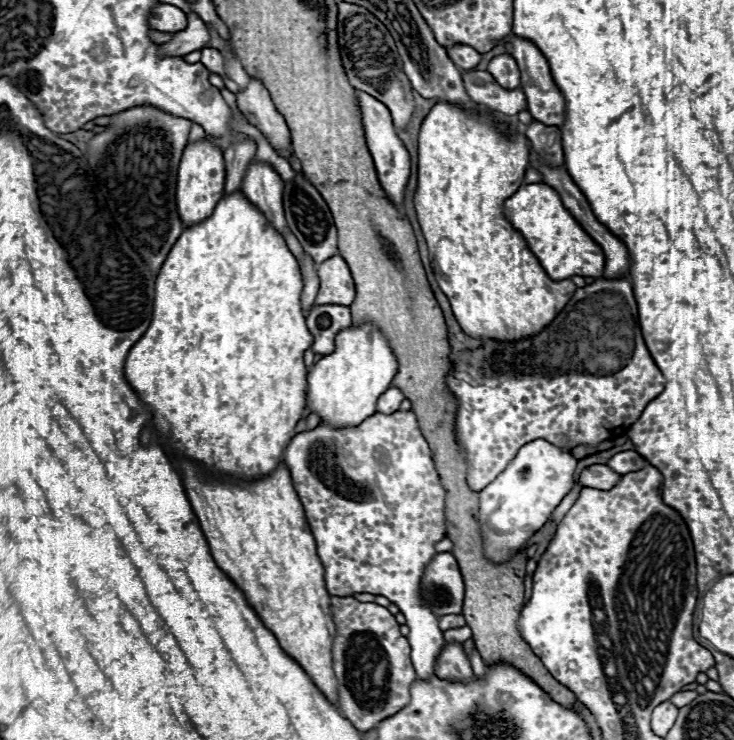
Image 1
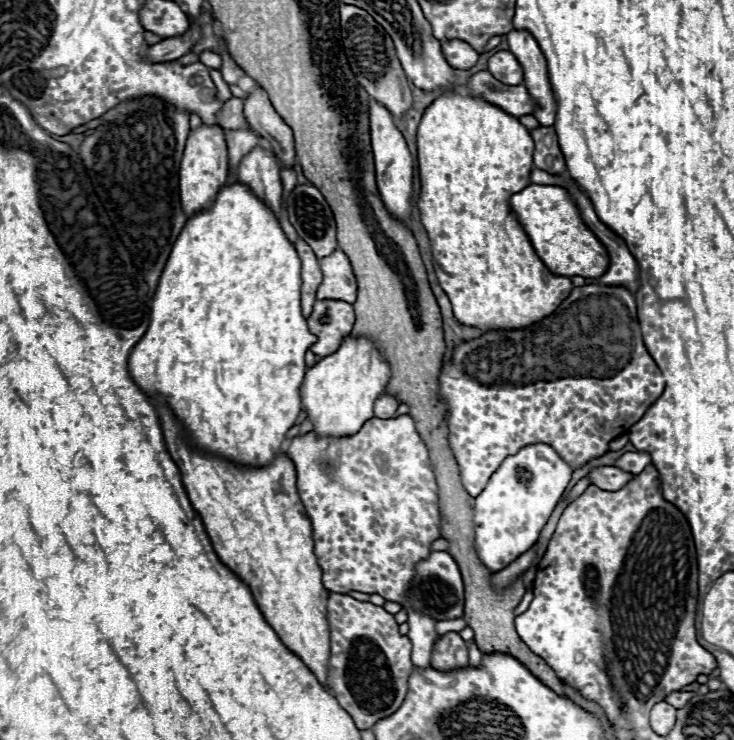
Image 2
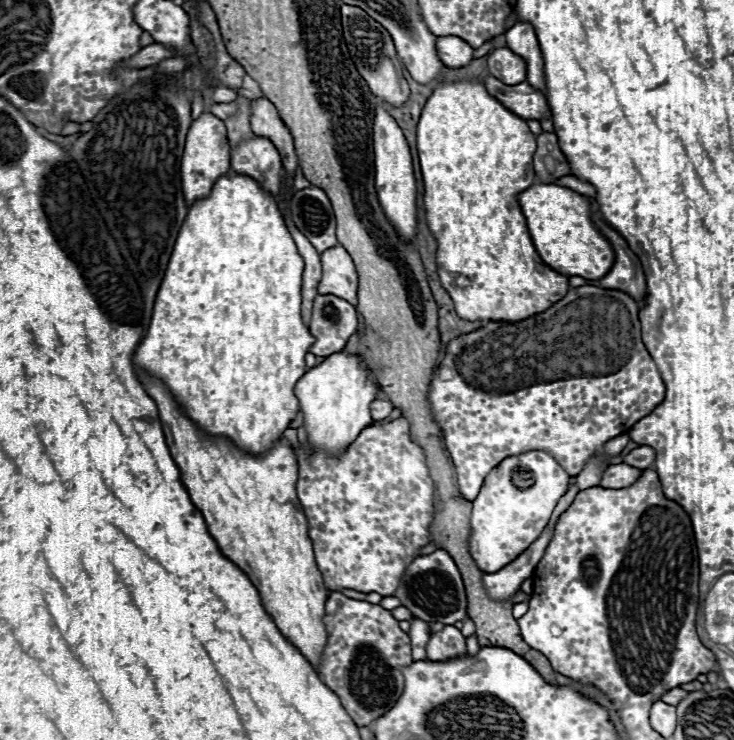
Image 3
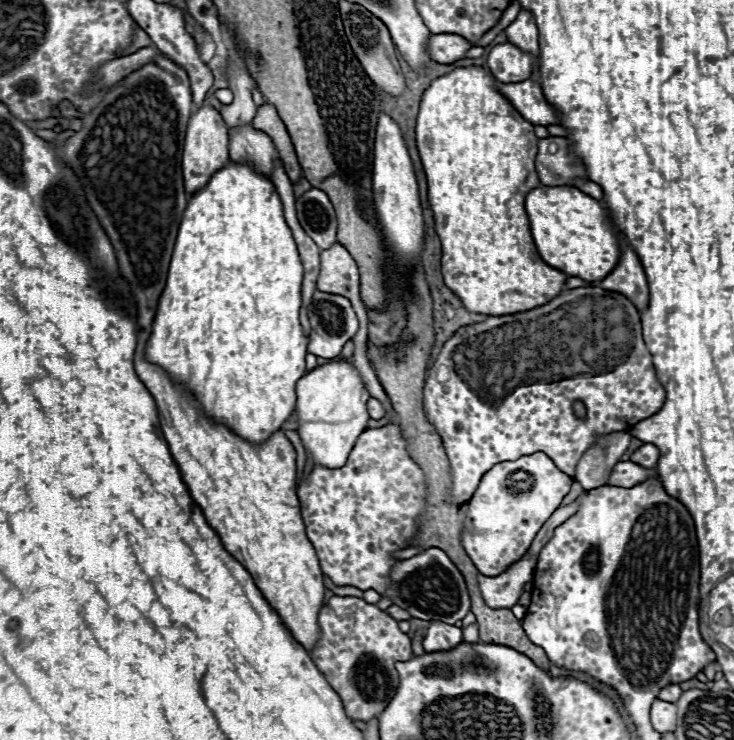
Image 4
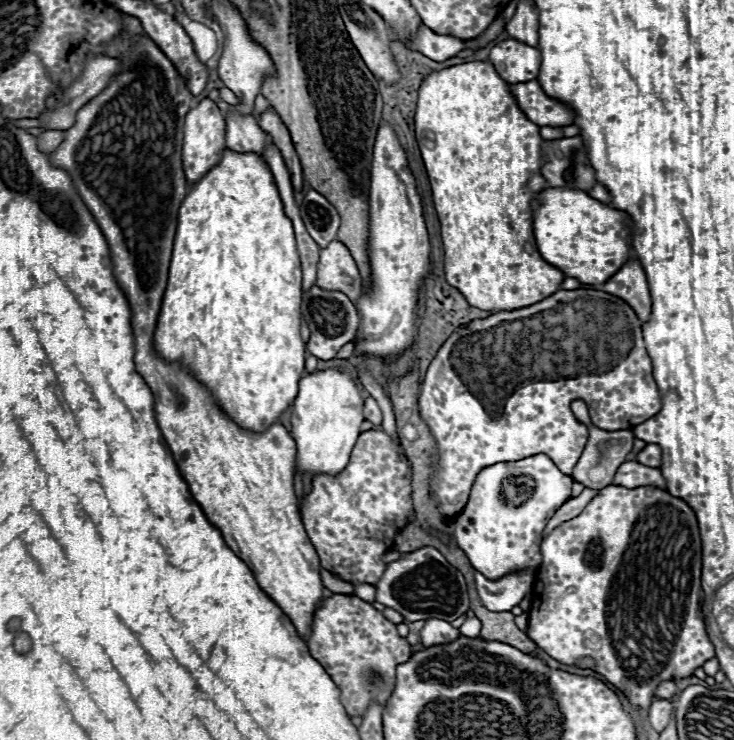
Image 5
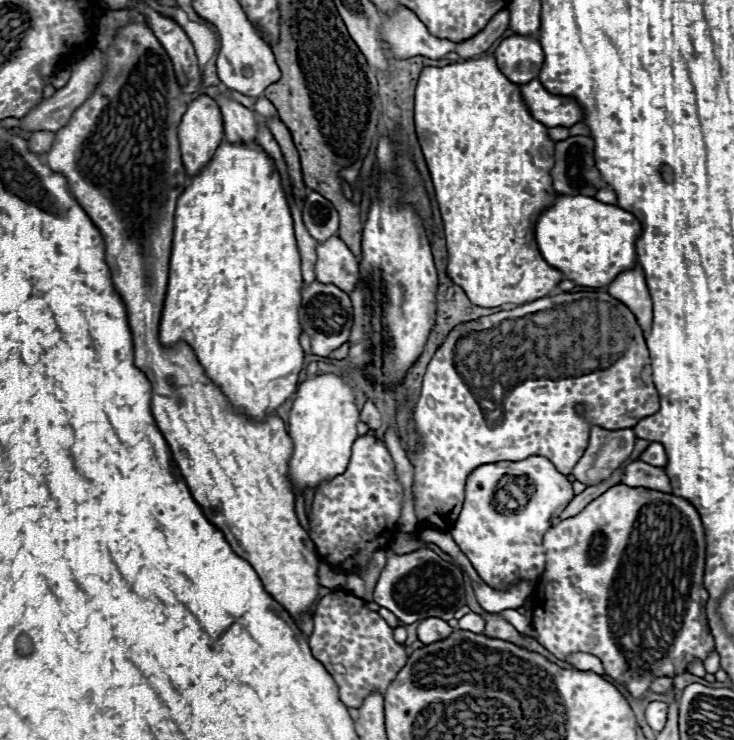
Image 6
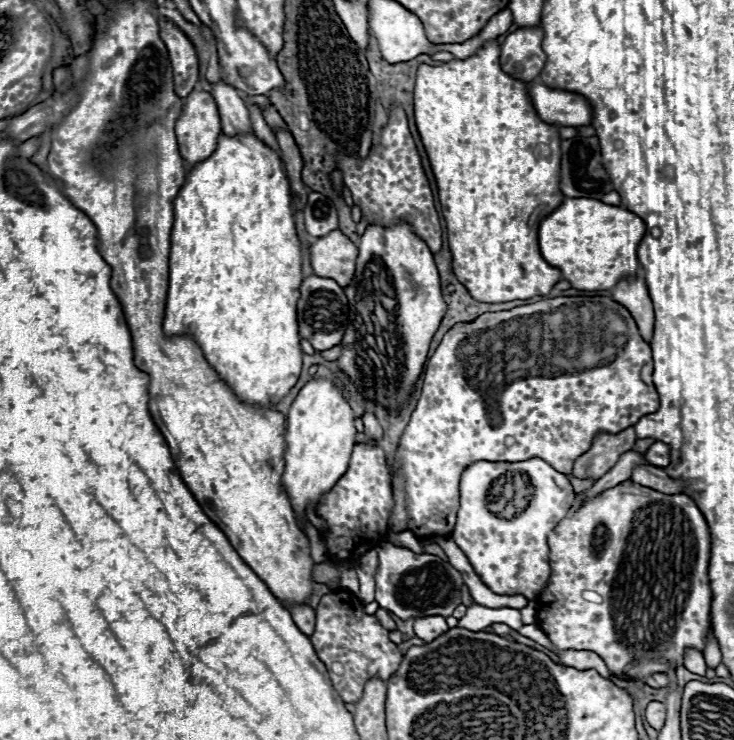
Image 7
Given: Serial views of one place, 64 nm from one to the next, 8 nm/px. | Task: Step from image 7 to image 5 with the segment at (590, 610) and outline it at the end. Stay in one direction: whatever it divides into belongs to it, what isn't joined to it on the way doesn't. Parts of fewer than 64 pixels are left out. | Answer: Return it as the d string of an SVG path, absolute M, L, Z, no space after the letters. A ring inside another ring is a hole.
M606 486L600 490L596 498L572 520L562 522L556 526L544 540L542 540L542 566L536 572L538 580L534 582L532 590L532 608L528 614L528 636L554 660L574 666L580 658L590 656L596 660L596 672L604 676L608 682L612 682L616 688L620 688L626 698L632 702L632 706L642 710L642 716L648 714L648 706L652 702L654 688L662 680L680 680L686 676L692 676L692 672L702 666L706 660L714 658L714 646L706 634L704 626L704 614L702 614L702 586L700 586L700 574L702 574L702 540L698 530L698 520L694 510L682 500L674 498L666 490L658 490L652 486L640 486L640 488L624 488L624 486Z

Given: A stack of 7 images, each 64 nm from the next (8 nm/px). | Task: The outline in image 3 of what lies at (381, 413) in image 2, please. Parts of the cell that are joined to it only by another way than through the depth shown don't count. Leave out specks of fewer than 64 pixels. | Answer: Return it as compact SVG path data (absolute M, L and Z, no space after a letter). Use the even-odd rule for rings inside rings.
M376 398L376 400L370 404L370 410L372 410L372 418L374 418L374 420L382 420L382 418L386 418L386 416L394 410L394 406L392 406L388 400Z

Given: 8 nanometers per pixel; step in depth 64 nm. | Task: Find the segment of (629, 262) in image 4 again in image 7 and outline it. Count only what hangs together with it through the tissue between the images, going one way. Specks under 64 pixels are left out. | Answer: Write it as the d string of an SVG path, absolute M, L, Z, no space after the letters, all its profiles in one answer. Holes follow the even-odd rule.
M638 272L634 280L622 280L612 292L612 298L626 306L632 314L632 318L638 324L640 336L650 342L654 334L654 310L652 310L652 300L648 296L648 288L644 282L644 274Z

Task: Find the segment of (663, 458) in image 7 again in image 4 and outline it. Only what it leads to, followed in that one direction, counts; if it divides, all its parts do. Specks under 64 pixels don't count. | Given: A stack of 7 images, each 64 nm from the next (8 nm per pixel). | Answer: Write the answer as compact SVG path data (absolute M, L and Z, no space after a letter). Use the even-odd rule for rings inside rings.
M644 444L630 456L632 462L638 462L640 466L654 466L654 468L658 464L658 458L660 458L660 452L654 444Z

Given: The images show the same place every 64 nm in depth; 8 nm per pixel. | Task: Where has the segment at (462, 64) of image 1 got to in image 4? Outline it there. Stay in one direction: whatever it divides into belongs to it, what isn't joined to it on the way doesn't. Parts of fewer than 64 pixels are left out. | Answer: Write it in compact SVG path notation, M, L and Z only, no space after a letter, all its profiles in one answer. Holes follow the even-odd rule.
M430 34L426 50L434 62L450 64L460 58L472 48L472 44L456 34Z

